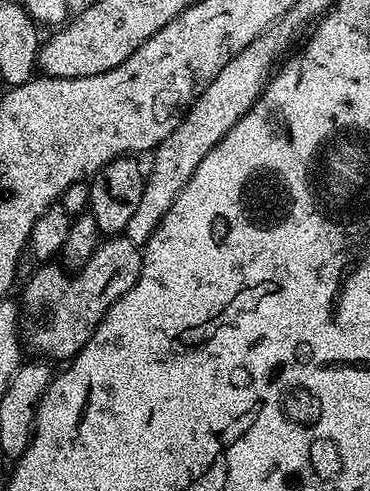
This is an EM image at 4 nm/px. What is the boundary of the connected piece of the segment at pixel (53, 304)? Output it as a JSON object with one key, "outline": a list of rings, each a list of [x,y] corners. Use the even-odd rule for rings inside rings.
{"outline":[[[124,235],[103,240],[92,259],[88,259],[88,263],[73,275],[58,263],[38,267],[20,296],[25,309],[20,322],[25,344],[30,344],[39,358],[69,362],[86,346],[88,339],[92,339],[112,303],[132,291],[140,279],[141,270],[142,249]]]}

